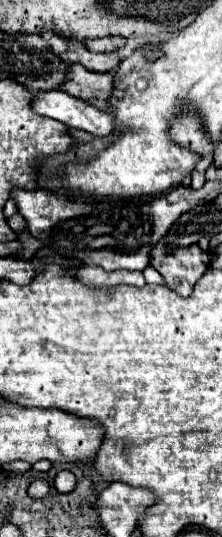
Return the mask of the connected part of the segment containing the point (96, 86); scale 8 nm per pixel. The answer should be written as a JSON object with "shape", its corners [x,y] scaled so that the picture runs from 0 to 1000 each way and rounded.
{"shape":[[[320,121],[266,166],[302,169],[329,181],[374,184],[401,196],[428,196],[437,203],[482,203],[491,199],[482,184],[509,166],[509,140],[419,136],[365,121]]]}

